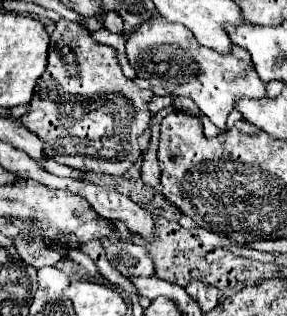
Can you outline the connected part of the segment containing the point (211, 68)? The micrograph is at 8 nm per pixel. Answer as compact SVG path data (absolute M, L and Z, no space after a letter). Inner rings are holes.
M153 17L141 23L127 39L127 59L137 71L139 79L149 81L153 87L167 89L173 97L189 97L221 131L227 129L227 117L241 97L265 97L267 83L257 75L249 53L243 47L233 47L229 55L219 55L197 43L193 33L181 23L169 23L163 17Z

